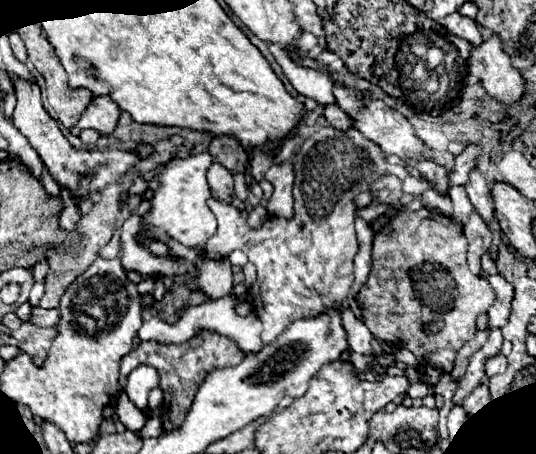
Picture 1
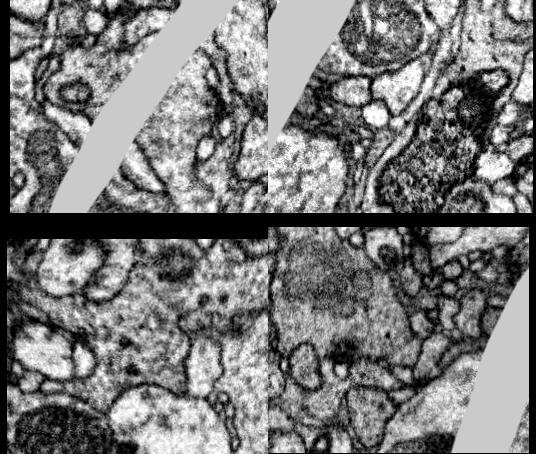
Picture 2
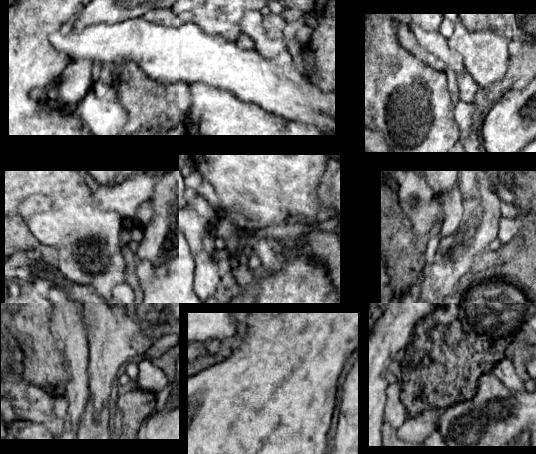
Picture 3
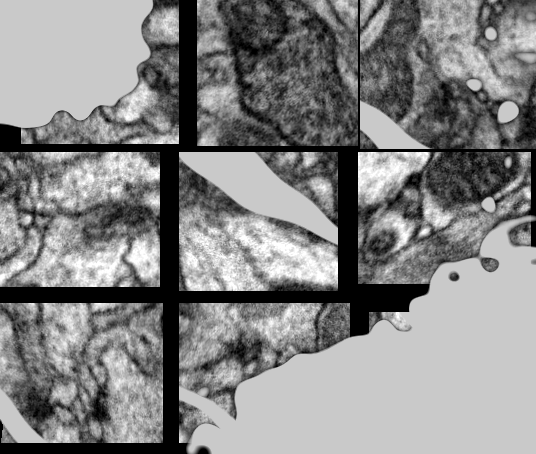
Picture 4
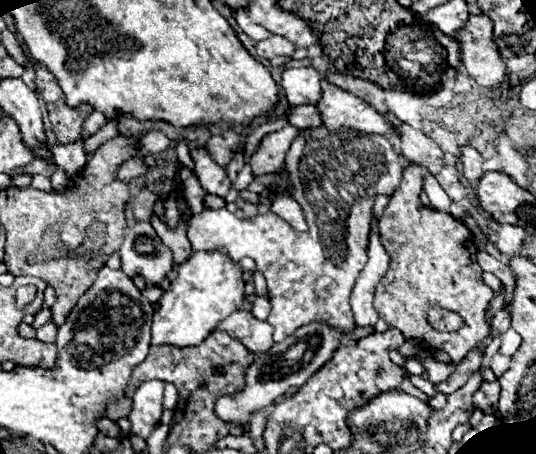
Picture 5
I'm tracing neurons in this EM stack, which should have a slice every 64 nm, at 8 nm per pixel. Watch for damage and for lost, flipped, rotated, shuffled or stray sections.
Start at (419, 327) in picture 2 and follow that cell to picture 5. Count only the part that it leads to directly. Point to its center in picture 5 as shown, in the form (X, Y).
(135, 166)

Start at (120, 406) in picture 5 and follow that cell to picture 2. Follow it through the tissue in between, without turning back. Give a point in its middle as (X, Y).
(30, 383)

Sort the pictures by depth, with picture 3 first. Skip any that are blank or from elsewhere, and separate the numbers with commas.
3, 1, 5, 4, 2

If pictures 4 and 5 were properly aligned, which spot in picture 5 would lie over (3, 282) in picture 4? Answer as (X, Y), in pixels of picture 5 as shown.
(369, 258)

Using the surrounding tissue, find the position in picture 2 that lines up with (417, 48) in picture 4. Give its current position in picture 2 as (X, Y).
(22, 182)

